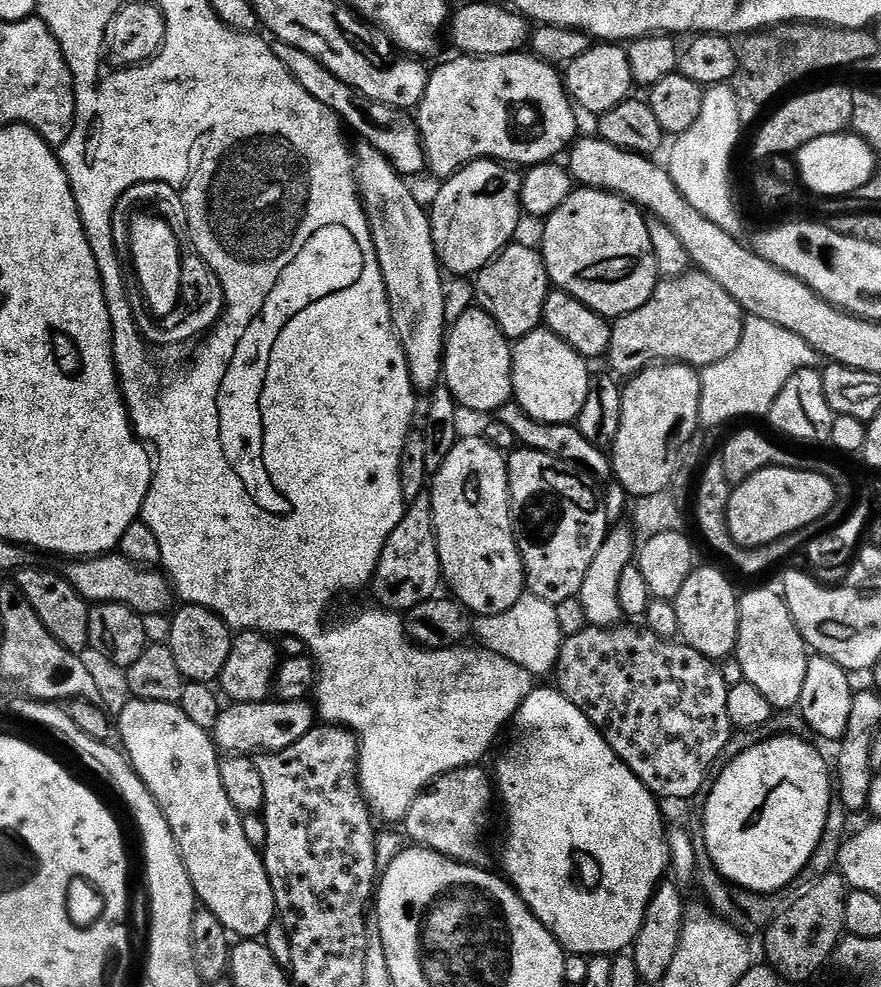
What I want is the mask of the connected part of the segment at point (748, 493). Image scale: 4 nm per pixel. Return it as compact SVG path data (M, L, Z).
M785 468L758 470L758 474L733 487L728 503L728 529L741 548L761 548L818 522L835 500L834 486L822 474Z

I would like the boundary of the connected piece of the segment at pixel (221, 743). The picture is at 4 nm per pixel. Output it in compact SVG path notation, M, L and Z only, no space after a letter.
M278 699L258 703L231 703L221 709L218 722L212 729L213 743L229 755L253 755L281 752L316 727L318 713L308 700L282 702Z

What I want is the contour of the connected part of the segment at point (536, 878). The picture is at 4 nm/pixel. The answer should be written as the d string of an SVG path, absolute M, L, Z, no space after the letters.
M555 686L533 687L531 694L524 699L520 709L516 711L515 718L512 719L511 732L512 741L509 742L508 749L497 758L496 772L494 771L494 788L498 793L499 803L500 800L504 803L504 816L508 819L508 837L504 840L503 875L524 899L528 909L538 918L538 922L542 922L542 926L550 930L550 934L565 953L591 958L612 956L631 949L638 930L642 930L642 918L646 914L650 898L656 893L656 885L665 879L670 868L668 833L657 797L653 796L652 791L616 757L604 735L592 725L590 718L586 718L586 714L582 714L582 710L578 710L578 706L574 706L574 702L570 702L570 698L563 696Z

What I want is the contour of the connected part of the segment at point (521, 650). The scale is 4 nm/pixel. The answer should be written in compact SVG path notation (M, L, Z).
M525 594L510 610L493 616L481 616L475 621L474 636L483 647L494 654L502 654L502 658L510 658L522 670L526 670L534 678L555 673L556 663L560 657L560 646L566 637L558 630L558 614L556 605L542 598Z

